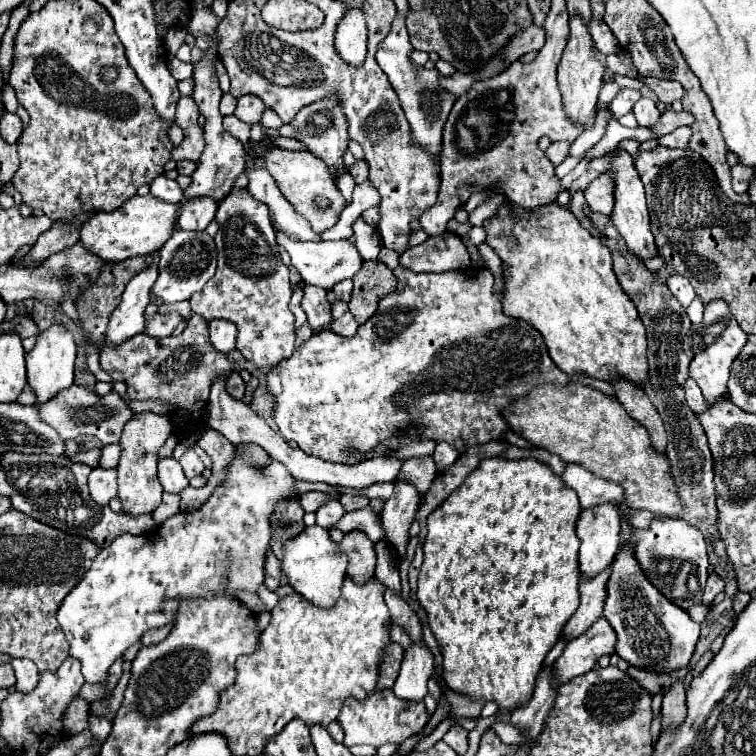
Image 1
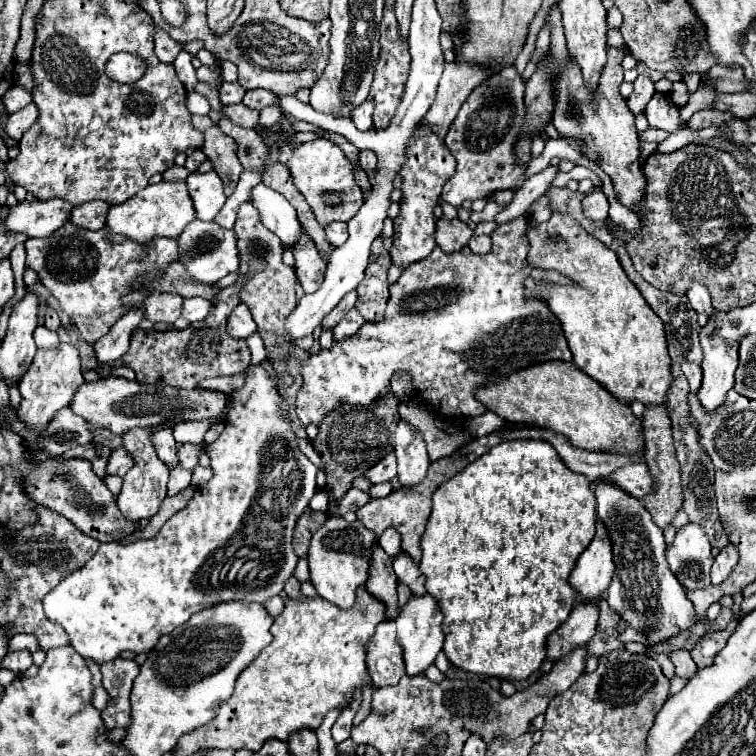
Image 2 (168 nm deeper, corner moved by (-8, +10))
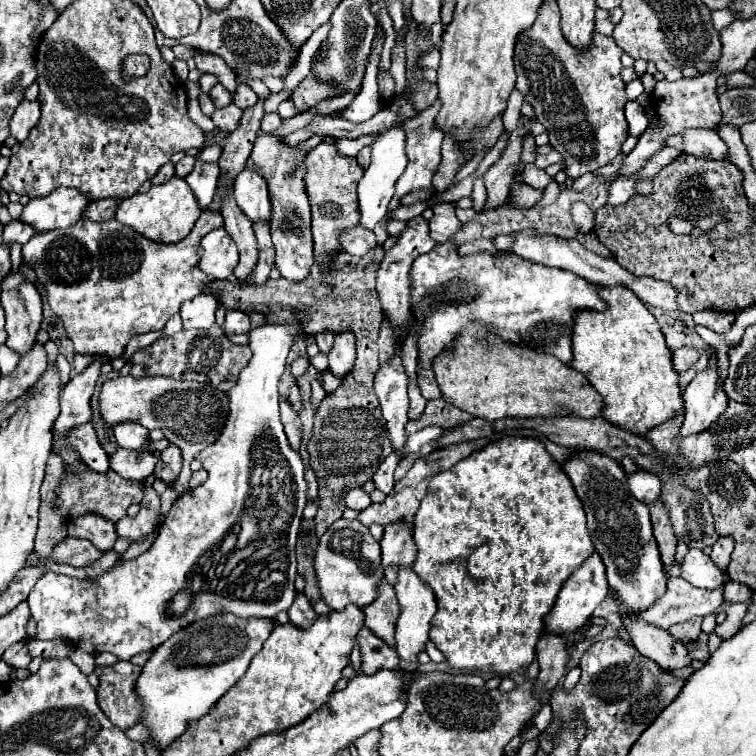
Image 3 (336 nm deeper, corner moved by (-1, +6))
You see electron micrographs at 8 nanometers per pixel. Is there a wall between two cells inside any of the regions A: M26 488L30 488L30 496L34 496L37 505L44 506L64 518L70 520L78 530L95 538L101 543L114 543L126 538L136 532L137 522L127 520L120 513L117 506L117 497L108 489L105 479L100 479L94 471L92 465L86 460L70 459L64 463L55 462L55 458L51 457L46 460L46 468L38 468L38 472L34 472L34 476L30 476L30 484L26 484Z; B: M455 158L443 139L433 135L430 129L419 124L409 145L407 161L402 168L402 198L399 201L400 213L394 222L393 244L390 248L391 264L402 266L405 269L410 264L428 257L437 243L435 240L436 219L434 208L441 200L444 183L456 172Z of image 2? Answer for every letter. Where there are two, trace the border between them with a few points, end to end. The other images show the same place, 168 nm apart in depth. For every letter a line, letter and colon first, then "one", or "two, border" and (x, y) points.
A: one
B: one

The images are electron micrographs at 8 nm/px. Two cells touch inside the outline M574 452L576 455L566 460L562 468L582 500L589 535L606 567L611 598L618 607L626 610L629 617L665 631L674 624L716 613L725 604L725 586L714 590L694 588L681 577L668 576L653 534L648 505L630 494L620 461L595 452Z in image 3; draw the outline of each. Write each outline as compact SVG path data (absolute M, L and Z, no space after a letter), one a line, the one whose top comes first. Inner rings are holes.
M574 452L576 455L562 468L582 500L589 535L606 567L611 598L626 610L626 615L637 618L665 594L669 577L653 534L648 505L630 494L620 461L595 452Z
M668 577L667 590L655 604L638 614L638 621L669 631L671 626L716 613L725 604L725 586L714 590L694 588L683 578Z

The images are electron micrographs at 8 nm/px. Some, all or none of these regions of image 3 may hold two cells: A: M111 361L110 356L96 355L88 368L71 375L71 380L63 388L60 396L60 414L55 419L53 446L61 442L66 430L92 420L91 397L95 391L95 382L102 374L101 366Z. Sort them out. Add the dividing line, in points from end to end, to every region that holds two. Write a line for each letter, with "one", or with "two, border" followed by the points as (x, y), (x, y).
A: one

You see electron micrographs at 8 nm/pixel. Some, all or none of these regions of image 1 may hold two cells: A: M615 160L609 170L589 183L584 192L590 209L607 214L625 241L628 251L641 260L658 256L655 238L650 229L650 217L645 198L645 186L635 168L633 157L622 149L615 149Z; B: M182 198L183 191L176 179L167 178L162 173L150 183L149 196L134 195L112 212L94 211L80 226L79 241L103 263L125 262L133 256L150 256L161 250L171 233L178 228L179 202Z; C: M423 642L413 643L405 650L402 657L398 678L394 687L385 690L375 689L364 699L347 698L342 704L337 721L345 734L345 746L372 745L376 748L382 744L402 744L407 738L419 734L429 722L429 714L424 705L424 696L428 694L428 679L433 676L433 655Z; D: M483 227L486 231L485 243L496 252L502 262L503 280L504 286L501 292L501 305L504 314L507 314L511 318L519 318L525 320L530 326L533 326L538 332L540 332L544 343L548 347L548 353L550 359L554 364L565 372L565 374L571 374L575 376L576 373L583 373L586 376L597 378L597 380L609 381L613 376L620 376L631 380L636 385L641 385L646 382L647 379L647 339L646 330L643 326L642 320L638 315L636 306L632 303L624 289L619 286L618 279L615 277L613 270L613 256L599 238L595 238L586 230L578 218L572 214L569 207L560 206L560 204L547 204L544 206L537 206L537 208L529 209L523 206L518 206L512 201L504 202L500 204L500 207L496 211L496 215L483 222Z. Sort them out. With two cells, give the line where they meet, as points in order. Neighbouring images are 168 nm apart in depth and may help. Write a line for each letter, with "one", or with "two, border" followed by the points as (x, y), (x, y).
A: two, border (608, 170), (613, 174), (615, 185), (612, 192), (612, 209), (609, 214)
B: two, border (149, 195), (154, 195), (164, 201), (178, 205)
C: two, border (391, 688), (402, 699), (422, 701)
D: one

